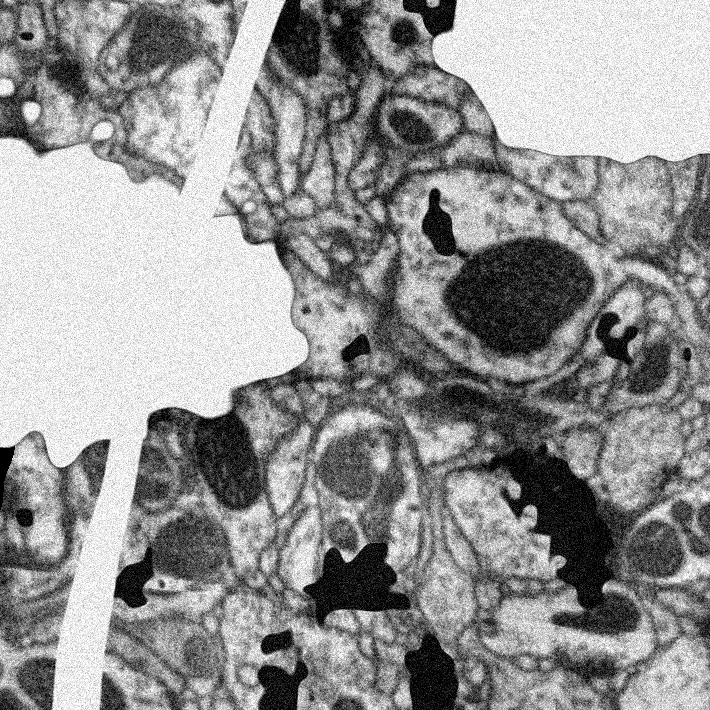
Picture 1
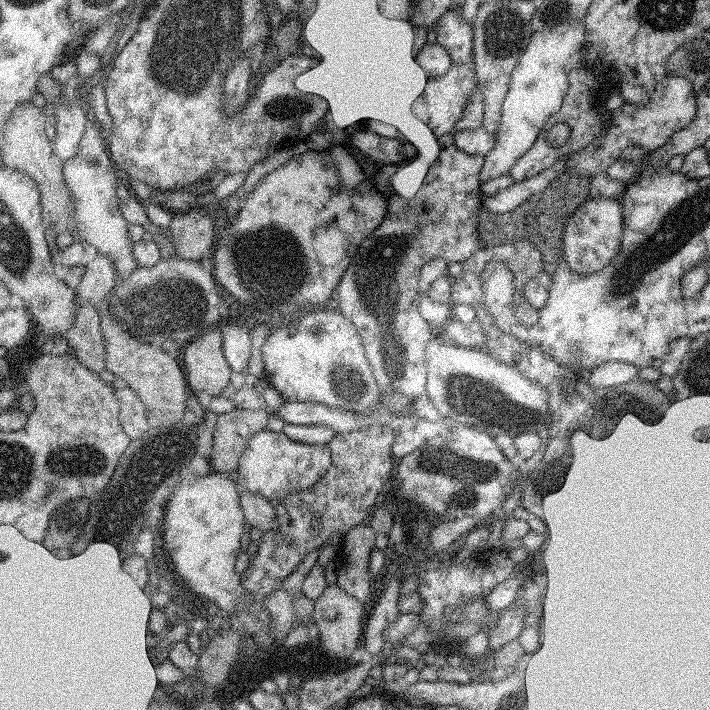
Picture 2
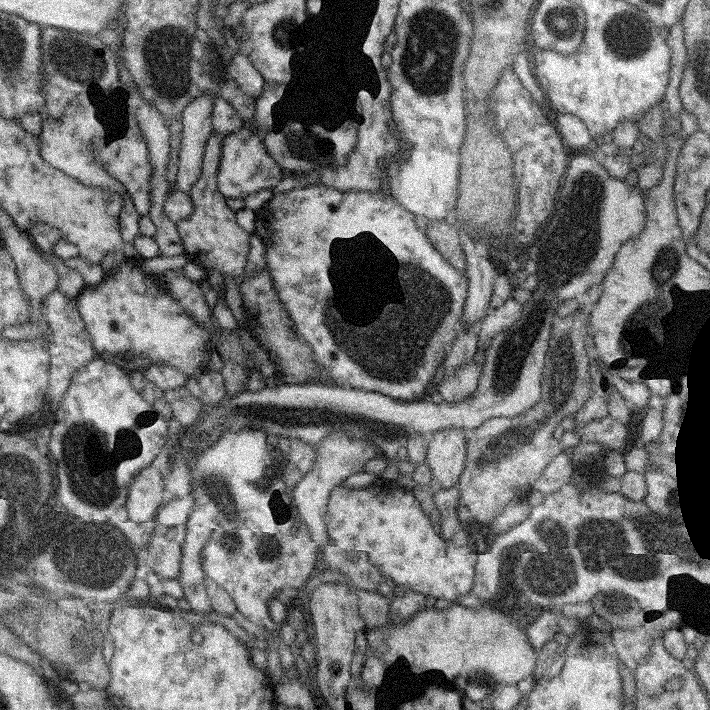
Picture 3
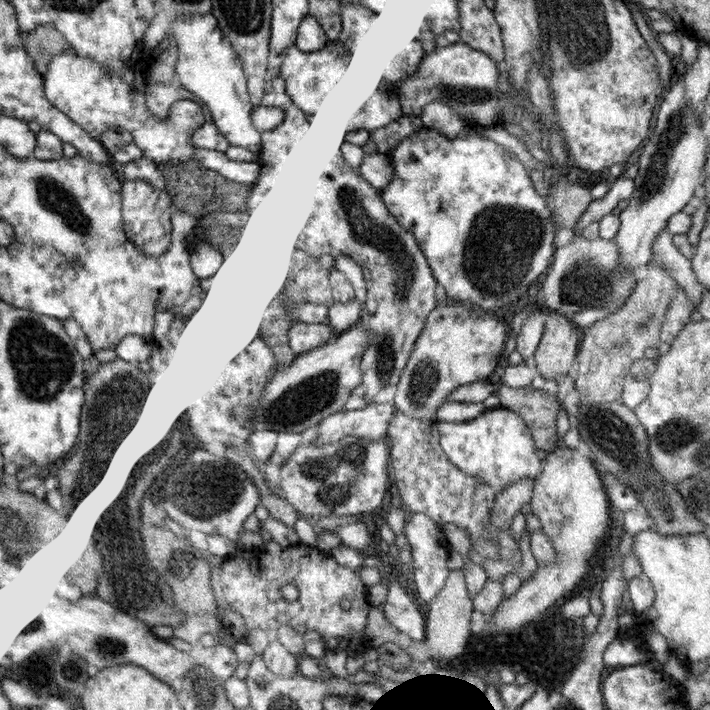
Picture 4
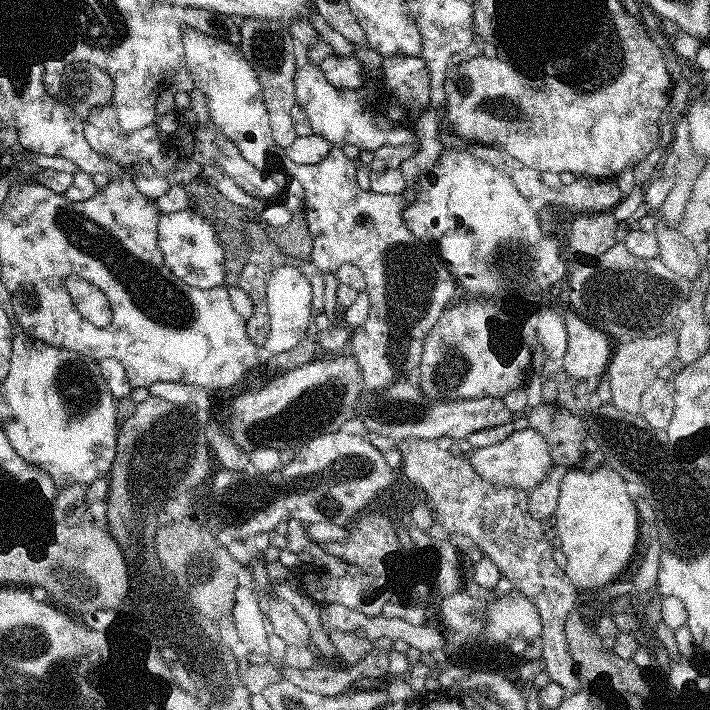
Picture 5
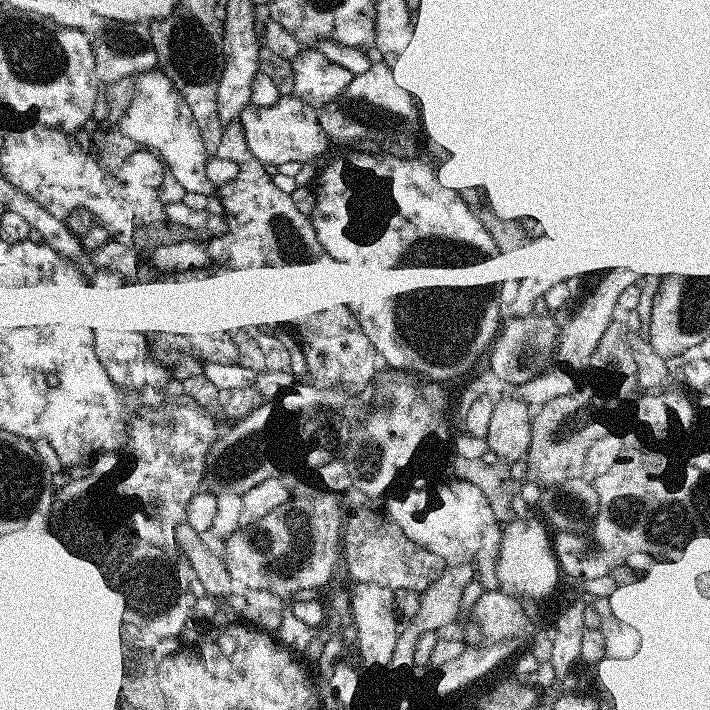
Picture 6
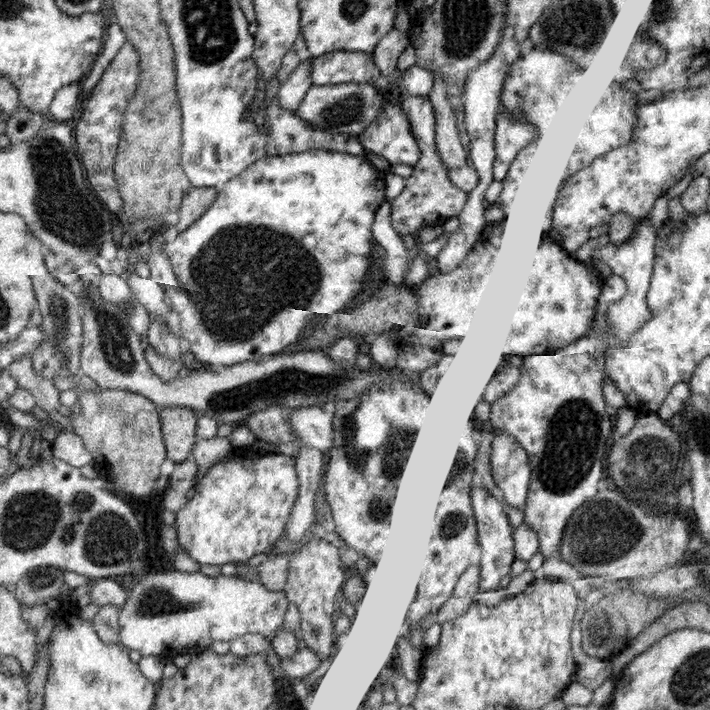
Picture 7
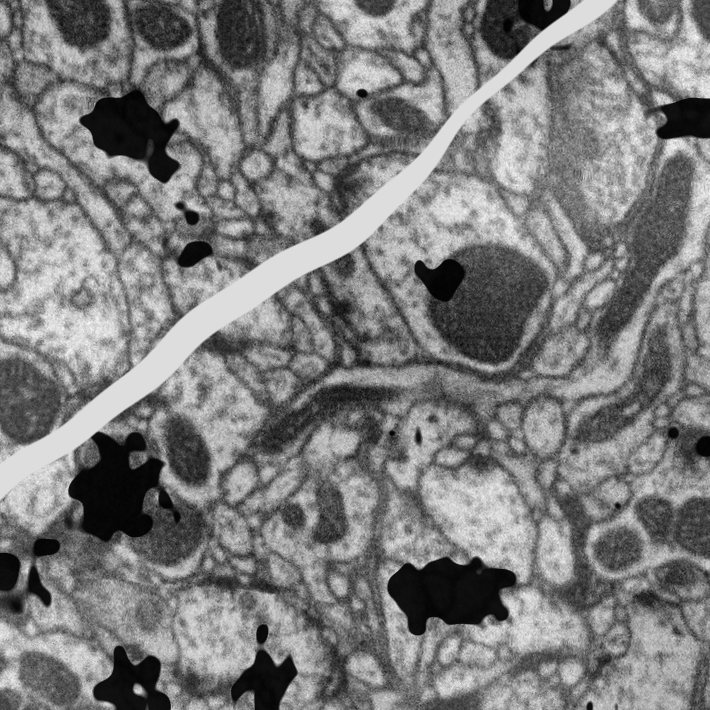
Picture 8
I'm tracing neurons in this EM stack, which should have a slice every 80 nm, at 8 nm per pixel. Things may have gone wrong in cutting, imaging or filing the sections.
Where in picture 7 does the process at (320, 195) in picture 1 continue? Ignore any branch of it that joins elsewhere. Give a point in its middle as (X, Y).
(447, 144)

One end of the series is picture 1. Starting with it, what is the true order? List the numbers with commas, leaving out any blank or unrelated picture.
1, 7, 3, 8, 6, 4, 2, 5

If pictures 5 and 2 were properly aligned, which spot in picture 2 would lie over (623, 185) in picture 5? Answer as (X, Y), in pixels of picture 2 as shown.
(156, 194)

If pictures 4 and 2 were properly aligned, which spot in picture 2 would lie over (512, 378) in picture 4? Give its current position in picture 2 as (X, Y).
(256, 400)

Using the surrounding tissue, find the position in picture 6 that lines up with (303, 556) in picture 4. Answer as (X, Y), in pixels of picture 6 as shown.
(248, 634)

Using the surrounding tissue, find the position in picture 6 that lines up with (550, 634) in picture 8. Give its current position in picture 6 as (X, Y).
(524, 632)

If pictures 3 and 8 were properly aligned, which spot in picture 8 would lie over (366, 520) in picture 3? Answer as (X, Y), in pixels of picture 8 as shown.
(460, 496)

